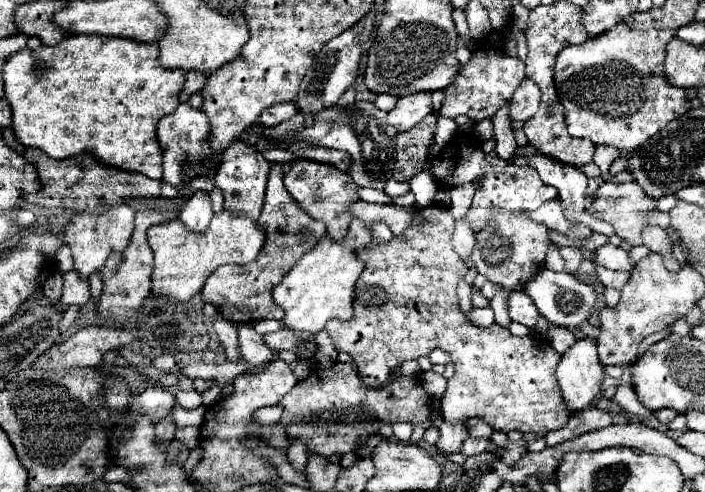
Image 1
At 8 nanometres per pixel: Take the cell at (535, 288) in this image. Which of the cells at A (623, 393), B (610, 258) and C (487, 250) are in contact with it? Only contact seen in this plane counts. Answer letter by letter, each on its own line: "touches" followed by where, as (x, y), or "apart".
A: apart
B: apart
C: touches (532, 278)

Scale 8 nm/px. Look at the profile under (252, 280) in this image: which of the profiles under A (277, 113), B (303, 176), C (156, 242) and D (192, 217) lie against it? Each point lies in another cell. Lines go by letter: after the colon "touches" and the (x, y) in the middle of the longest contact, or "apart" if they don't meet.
A: apart
B: touches (300, 207)
C: touches (236, 262)
D: apart

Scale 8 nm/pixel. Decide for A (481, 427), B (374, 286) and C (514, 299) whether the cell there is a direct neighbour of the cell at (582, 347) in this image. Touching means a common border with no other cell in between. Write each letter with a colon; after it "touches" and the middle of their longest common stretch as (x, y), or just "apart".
A: apart
B: touches (559, 387)
C: apart

